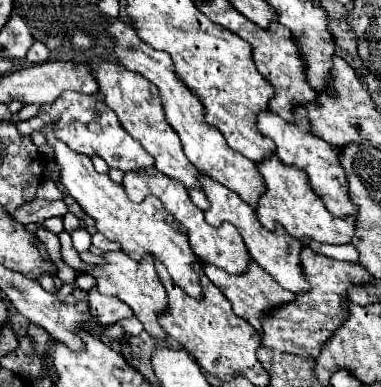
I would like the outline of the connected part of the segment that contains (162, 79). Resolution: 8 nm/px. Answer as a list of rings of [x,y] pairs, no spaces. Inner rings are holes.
[[[99,19],[99,29],[103,29],[105,33],[109,33],[115,39],[115,53],[121,61],[121,65],[125,65],[129,71],[135,71],[139,75],[143,75],[145,79],[149,79],[161,93],[163,99],[163,107],[165,107],[165,117],[169,121],[169,125],[179,133],[185,155],[189,157],[189,161],[205,175],[209,175],[211,179],[215,179],[217,183],[225,185],[227,189],[239,193],[239,197],[249,203],[251,207],[257,205],[257,197],[261,197],[261,175],[257,173],[257,167],[253,161],[249,161],[247,157],[243,157],[241,153],[233,151],[225,137],[221,135],[221,131],[213,125],[209,125],[205,121],[205,109],[201,105],[201,101],[197,101],[197,97],[191,93],[191,89],[177,77],[177,73],[173,73],[173,61],[167,53],[161,53],[149,45],[145,45],[135,29],[127,27],[123,21],[113,19],[109,25],[105,25]]]

